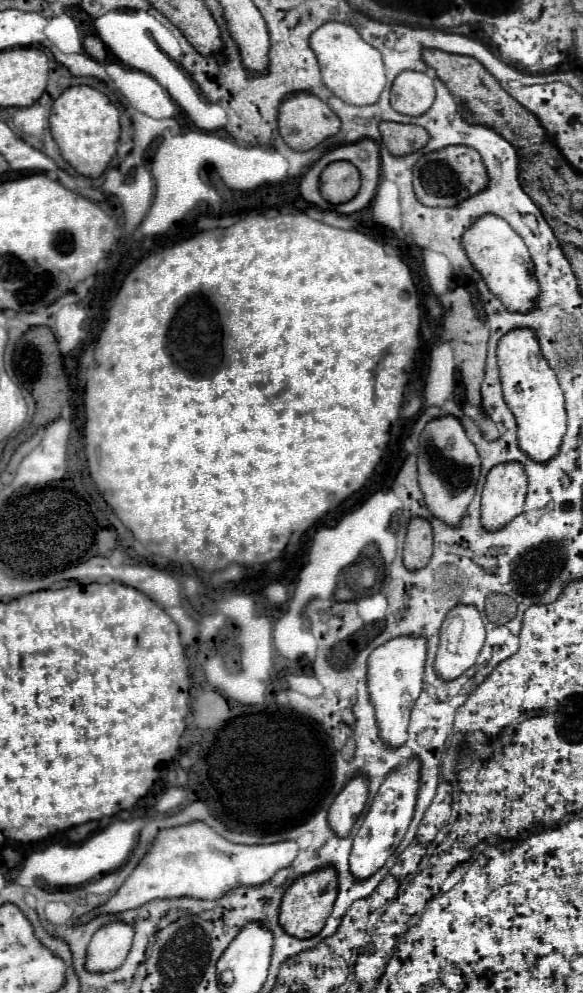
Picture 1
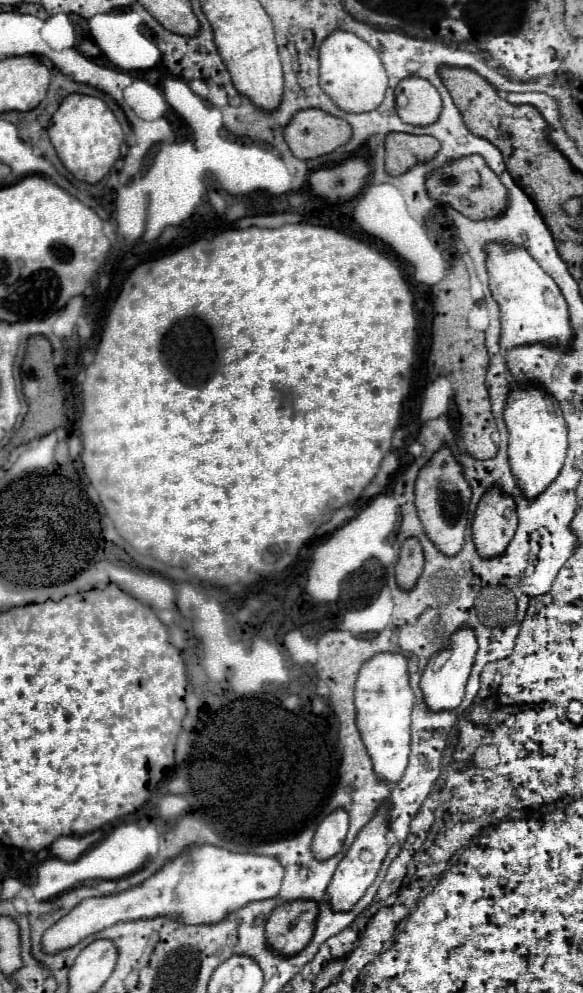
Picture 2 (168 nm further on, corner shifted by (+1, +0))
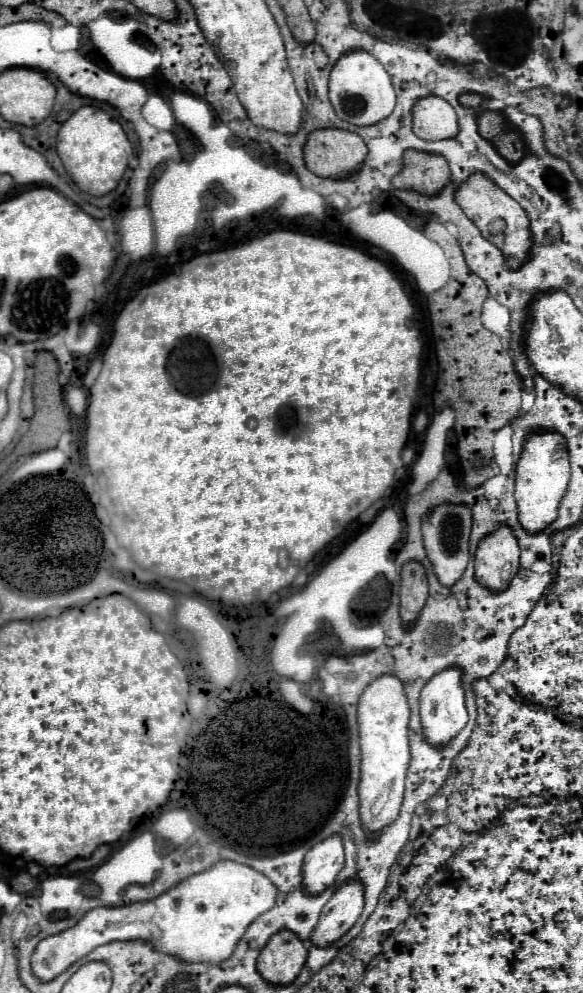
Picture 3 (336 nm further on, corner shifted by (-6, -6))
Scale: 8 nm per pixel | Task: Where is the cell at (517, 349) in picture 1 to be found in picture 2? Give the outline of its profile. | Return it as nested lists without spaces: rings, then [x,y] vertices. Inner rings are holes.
[[[516,385],[504,409],[508,427],[508,461],[512,475],[526,499],[536,499],[558,477],[566,459],[566,423],[558,401],[534,385]]]

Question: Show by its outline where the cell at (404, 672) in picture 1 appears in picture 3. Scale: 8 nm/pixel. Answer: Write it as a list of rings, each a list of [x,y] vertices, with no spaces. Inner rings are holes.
[[[381,675],[367,685],[359,697],[357,721],[359,721],[359,743],[361,743],[361,821],[373,837],[379,829],[393,823],[399,815],[399,807],[405,791],[407,763],[411,761],[409,751],[409,703],[403,681],[395,675]]]

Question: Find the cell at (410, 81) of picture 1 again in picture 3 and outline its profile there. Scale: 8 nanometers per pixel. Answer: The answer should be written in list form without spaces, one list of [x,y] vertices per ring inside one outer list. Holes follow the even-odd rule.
[[[429,95],[413,105],[413,131],[417,137],[427,141],[449,139],[457,135],[455,109],[441,97]]]

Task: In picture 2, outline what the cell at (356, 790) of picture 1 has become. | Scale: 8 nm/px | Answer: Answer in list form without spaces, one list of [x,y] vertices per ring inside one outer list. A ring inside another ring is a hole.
[[[336,809],[332,815],[328,815],[316,829],[312,839],[312,853],[318,861],[326,861],[342,851],[344,839],[348,831],[348,813],[342,809]]]

